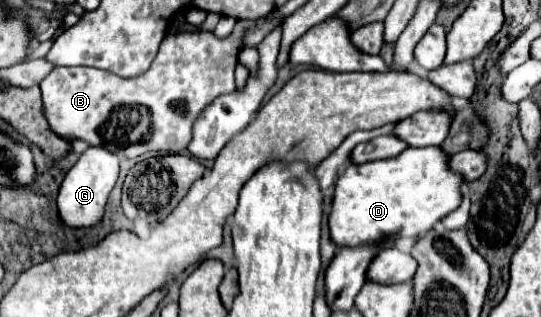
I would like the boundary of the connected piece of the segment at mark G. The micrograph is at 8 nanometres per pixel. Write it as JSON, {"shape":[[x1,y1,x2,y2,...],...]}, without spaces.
{"shape":[[87,148,81,158,75,162,75,166,67,172,57,198,59,218,69,228,89,228,103,220,105,204,109,200,109,194,117,182,119,176,119,156,109,154,109,150,101,148]]}

